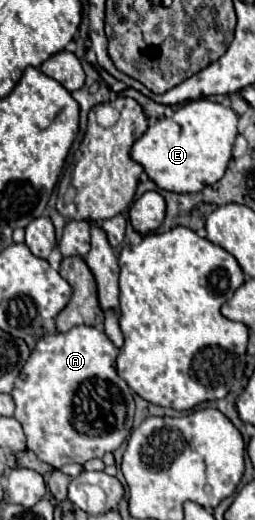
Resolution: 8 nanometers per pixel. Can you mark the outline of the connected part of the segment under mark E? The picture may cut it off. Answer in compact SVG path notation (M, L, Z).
M211 100L187 102L171 116L149 126L133 144L131 158L143 166L145 174L161 190L177 194L201 192L203 186L215 184L225 174L237 136L237 120L239 116L223 104Z

